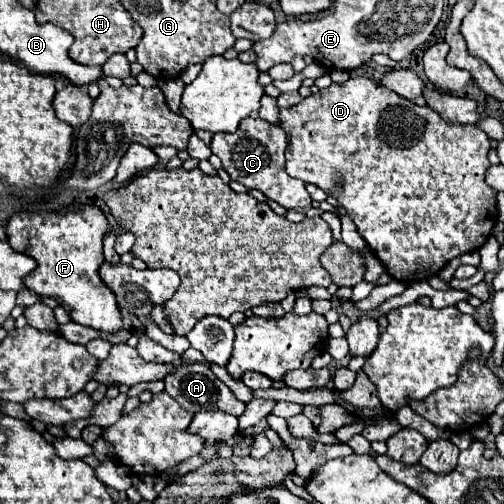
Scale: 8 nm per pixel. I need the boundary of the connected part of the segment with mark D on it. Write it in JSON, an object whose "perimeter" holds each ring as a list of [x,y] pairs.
{"perimeter":[[[353,76],[343,84],[331,84],[329,88],[303,98],[297,106],[283,108],[279,126],[283,130],[287,130],[287,140],[289,140],[289,146],[285,152],[287,154],[287,174],[303,180],[307,184],[315,184],[325,194],[337,198],[339,206],[343,206],[347,210],[347,216],[355,222],[355,226],[357,226],[359,234],[365,238],[367,246],[381,260],[381,264],[387,268],[387,272],[399,282],[411,284],[411,282],[427,280],[427,278],[439,274],[441,268],[447,262],[451,262],[453,258],[479,250],[487,242],[487,238],[491,236],[491,232],[497,224],[497,192],[493,192],[493,188],[489,188],[489,184],[485,184],[485,172],[491,166],[487,160],[487,152],[491,148],[489,136],[477,126],[447,124],[433,108],[417,106],[411,100],[401,100],[401,96],[397,96],[395,92],[389,92],[389,88],[381,86],[379,82],[375,82],[369,76]]]}

